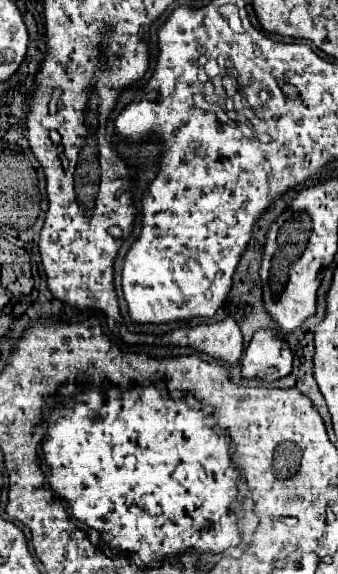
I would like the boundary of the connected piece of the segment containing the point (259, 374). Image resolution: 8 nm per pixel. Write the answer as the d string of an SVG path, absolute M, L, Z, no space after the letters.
M257 331L243 353L241 377L267 383L279 381L291 373L291 361L293 353L277 331Z

